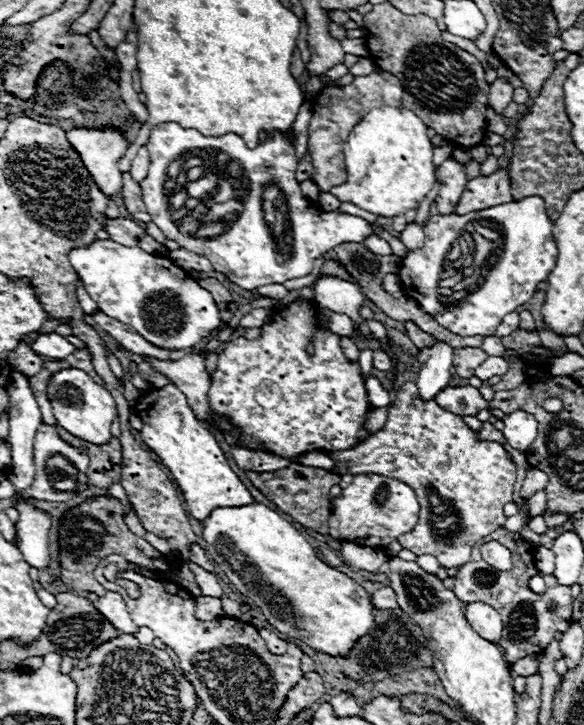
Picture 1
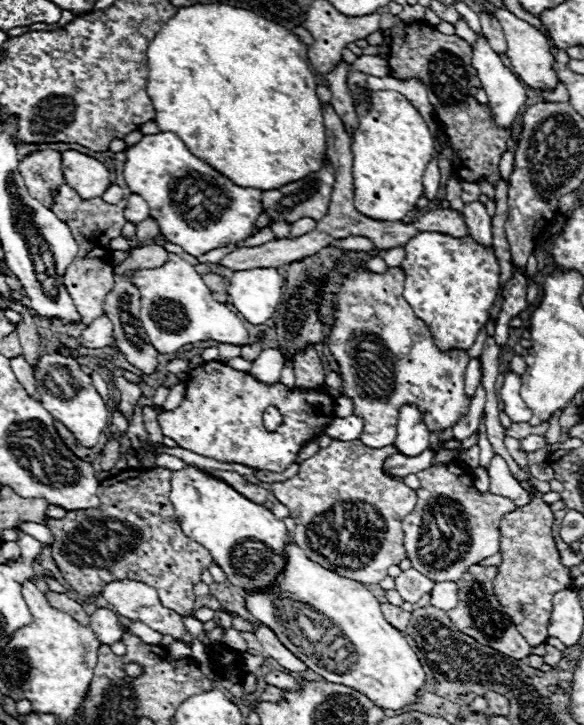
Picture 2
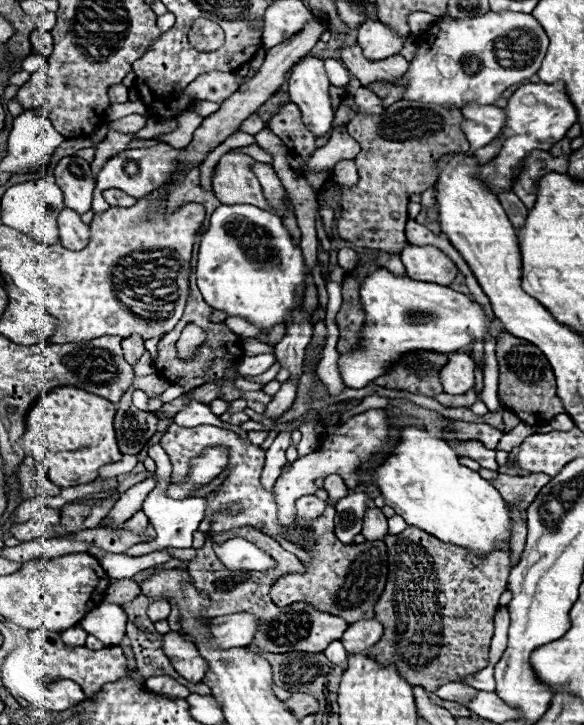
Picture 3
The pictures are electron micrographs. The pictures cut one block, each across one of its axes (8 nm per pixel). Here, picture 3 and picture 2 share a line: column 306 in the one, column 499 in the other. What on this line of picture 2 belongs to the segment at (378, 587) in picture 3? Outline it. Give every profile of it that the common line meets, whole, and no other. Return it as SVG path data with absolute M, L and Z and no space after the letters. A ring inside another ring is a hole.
M540 496L532 498L530 504L506 514L500 520L500 554L502 562L494 578L494 594L516 624L516 630L528 640L530 646L538 646L548 636L548 620L552 614L552 598L556 592L568 588L568 568L562 564L554 536L552 536L554 514L550 504Z

